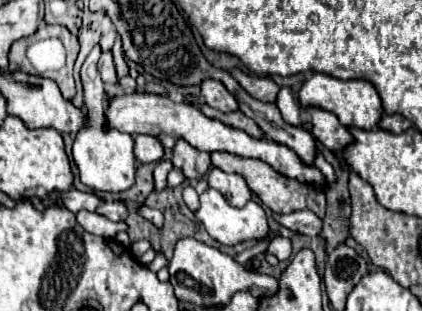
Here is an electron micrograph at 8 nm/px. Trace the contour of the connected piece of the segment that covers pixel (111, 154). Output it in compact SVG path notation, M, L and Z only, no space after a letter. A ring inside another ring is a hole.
M96 45L82 65L82 85L84 85L84 109L86 109L86 123L78 131L72 147L72 159L78 167L80 181L90 191L110 191L120 193L134 185L134 171L136 171L136 157L134 157L134 139L128 133L120 133L116 129L106 127L106 105L100 107L96 103L96 63L100 57L100 45ZM88 79L92 79L92 87L88 87Z

